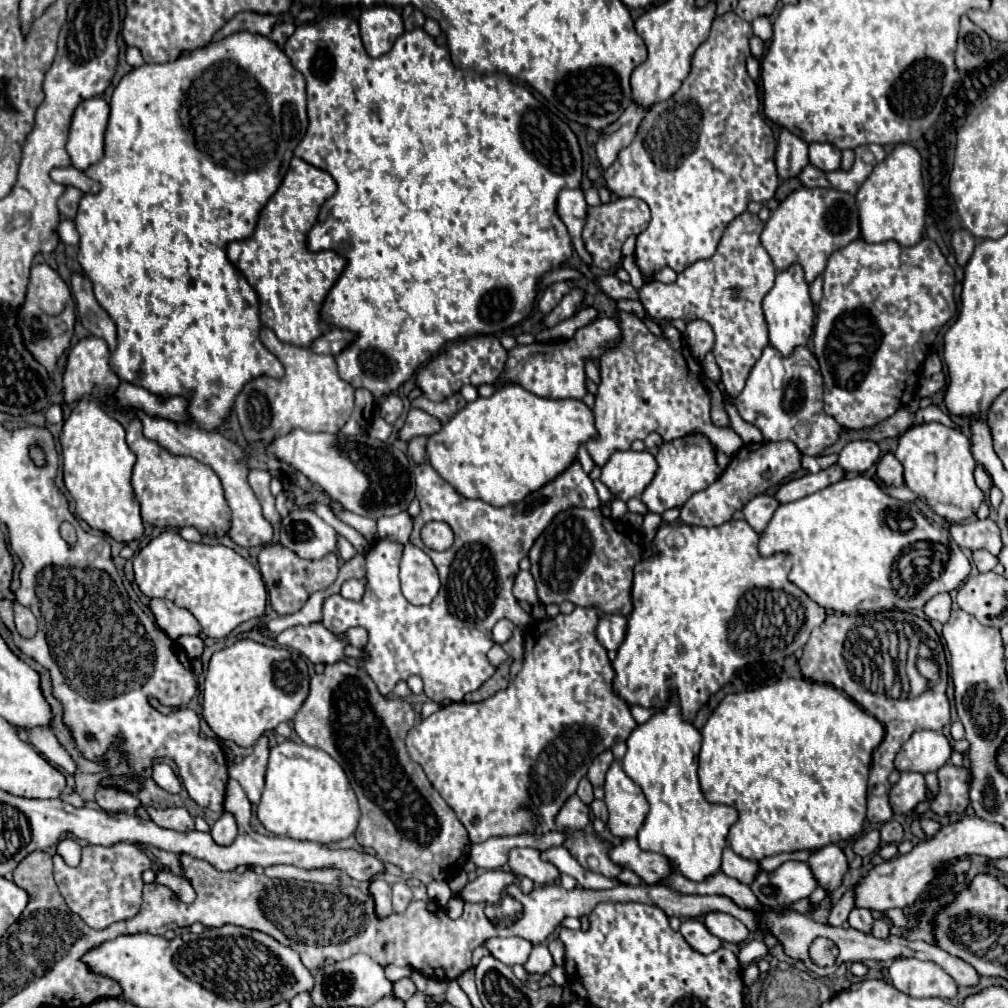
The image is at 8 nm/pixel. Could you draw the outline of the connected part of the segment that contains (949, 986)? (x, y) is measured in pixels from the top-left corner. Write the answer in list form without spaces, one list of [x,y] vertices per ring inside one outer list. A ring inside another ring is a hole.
[[[895,958],[889,966],[889,978],[897,990],[913,998],[937,996],[949,1000],[957,994],[955,982],[943,968],[917,958]]]

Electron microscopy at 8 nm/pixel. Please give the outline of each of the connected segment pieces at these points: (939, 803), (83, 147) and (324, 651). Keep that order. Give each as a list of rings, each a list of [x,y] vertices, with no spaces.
[[[945,764],[937,770],[939,776],[939,790],[933,796],[929,808],[935,816],[949,816],[949,814],[963,814],[971,800],[969,800],[969,782],[971,770],[963,766]]]
[[[95,96],[83,100],[71,122],[67,152],[73,160],[73,166],[79,170],[87,170],[103,156],[103,134],[107,128],[109,104]]]
[[[309,624],[309,626],[295,626],[289,628],[277,637],[272,636],[265,625],[260,625],[257,632],[269,637],[277,644],[285,644],[301,654],[305,654],[313,664],[335,664],[347,658],[345,648],[347,648],[347,640],[337,638],[333,632],[329,632],[323,624]]]

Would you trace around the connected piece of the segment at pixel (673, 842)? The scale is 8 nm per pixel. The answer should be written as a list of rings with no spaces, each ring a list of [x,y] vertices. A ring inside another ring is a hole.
[[[671,694],[663,710],[629,734],[627,754],[621,762],[627,776],[643,790],[649,802],[647,818],[637,834],[639,846],[645,852],[667,856],[683,876],[695,882],[719,872],[727,832],[739,816],[733,806],[705,800],[697,780],[699,748],[701,732],[683,720],[677,696]]]

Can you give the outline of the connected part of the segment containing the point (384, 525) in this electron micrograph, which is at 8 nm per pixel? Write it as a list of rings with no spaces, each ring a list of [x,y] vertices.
[[[399,512],[395,516],[383,516],[383,520],[377,520],[379,538],[395,540],[401,544],[409,542],[411,528],[413,528],[413,518],[407,512]]]

